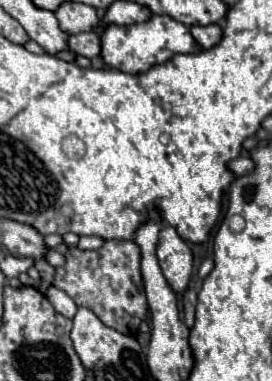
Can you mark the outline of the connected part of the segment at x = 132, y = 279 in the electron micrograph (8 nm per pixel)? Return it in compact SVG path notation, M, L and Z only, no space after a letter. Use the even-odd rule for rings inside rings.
M108 240L100 250L82 252L72 246L66 252L64 266L56 268L54 286L64 290L78 306L90 308L106 326L134 336L142 318L146 316L146 294L142 288L142 274L140 274L140 248L132 242L114 242Z

